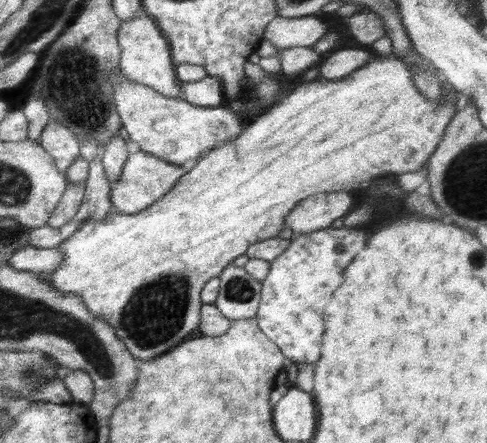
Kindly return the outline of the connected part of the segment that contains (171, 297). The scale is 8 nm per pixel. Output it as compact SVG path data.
M373 55L363 66L337 80L327 80L319 77L312 81L297 83L283 99L279 99L273 106L263 110L253 120L246 123L242 133L234 140L218 145L206 155L200 156L197 164L175 184L171 191L163 198L156 200L151 207L135 214L113 213L107 215L104 221L97 219L86 220L68 239L60 242L56 248L60 248L64 254L62 263L51 272L45 272L48 280L61 290L61 293L75 293L84 298L85 305L92 310L101 320L109 322L116 328L116 333L121 341L124 341L132 356L141 361L151 361L167 353L167 350L175 348L183 342L185 336L189 336L199 324L202 323L202 310L204 302L202 292L209 282L222 274L225 267L232 263L237 256L245 254L252 244L261 242L268 237L277 237L284 229L286 216L295 208L295 205L307 198L321 192L337 192L338 190L349 191L362 185L371 183L373 178L385 174L403 174L417 172L432 152L437 148L443 138L445 129L455 114L457 101L452 94L442 94L438 99L426 99L414 83L412 68L404 63L403 59L390 55Z

